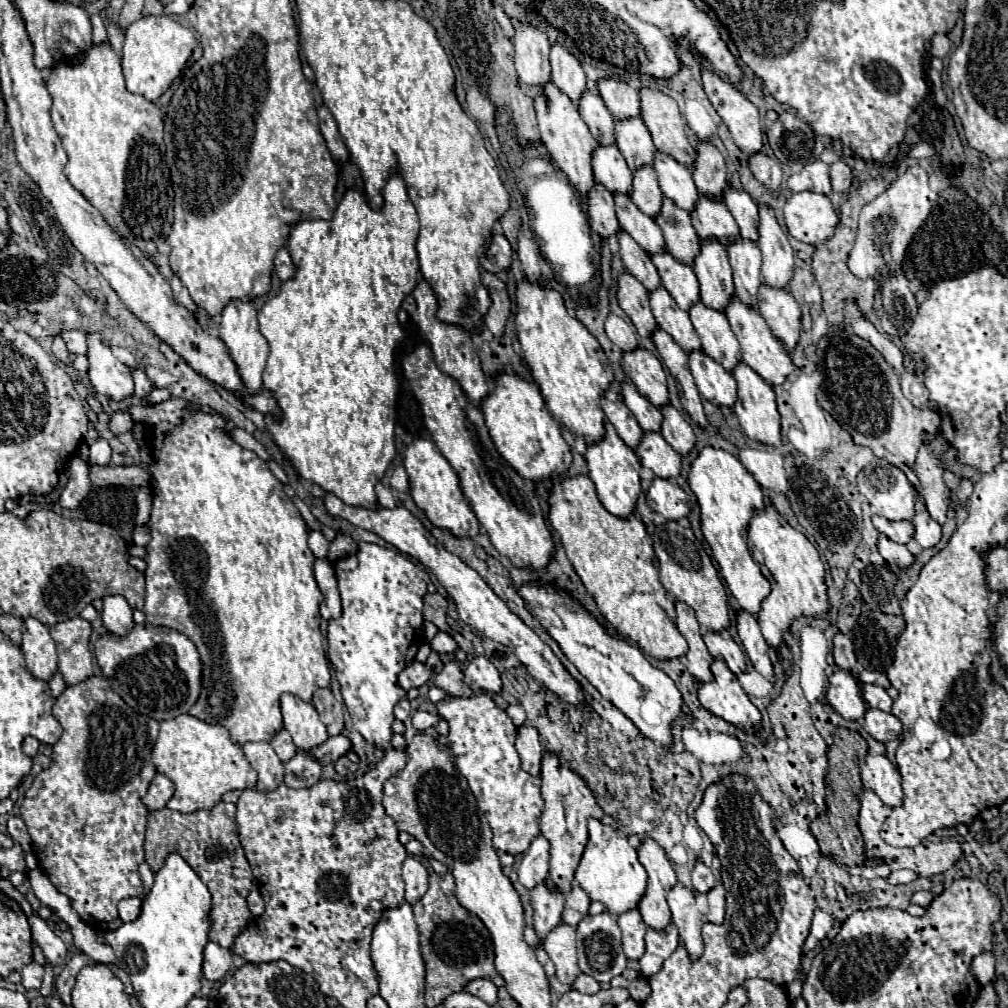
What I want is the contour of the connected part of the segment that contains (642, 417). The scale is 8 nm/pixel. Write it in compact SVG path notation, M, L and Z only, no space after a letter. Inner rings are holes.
M625 381L621 387L621 393L623 393L625 405L631 409L631 413L635 415L643 431L661 431L661 423L663 423L661 411L655 409L647 399L643 399L639 391L635 391L633 383Z

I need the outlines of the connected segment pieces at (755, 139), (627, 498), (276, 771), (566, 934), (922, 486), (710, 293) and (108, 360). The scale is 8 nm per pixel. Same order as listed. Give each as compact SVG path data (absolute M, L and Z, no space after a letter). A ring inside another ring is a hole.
M703 67L703 87L711 105L729 127L735 145L749 157L761 153L763 133L759 125L757 107L741 91L737 91L735 85L719 79L717 73L705 67Z
M605 421L605 437L595 443L595 445L589 445L587 447L587 465L589 465L589 477L593 475L593 483L597 487L597 495L599 495L599 501L603 503L603 507L615 515L615 517L629 517L637 505L637 497L641 493L641 479L639 479L639 469L641 469L641 463L637 461L637 455L633 449L629 449L621 439L619 435L615 433L613 425L609 421Z
M245 743L243 753L257 771L255 791L273 791L283 783L283 763L269 743Z
M565 923L555 927L555 931L551 931L551 935L545 939L545 951L555 963L557 979L567 985L571 985L581 975L577 967L575 943L575 927L567 927Z
M925 443L915 459L915 475L919 477L919 495L923 497L929 515L939 525L946 522L947 509L951 501L951 491L943 483L943 471L945 469L939 463L939 459L931 455L929 443Z
M701 241L701 253L695 257L693 271L701 285L701 303L715 311L725 311L735 285L731 277L731 265L727 251L719 241Z
M89 333L87 335L87 345L89 345L89 379L97 395L105 395L113 401L125 401L133 397L135 385L133 377L127 365L123 365L105 345L101 335Z

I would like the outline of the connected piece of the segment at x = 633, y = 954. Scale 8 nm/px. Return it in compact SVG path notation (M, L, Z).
M631 909L623 915L617 917L617 923L621 927L621 933L623 933L623 951L625 951L625 957L631 959L631 961L639 961L643 951L645 951L645 923L639 915L637 909Z

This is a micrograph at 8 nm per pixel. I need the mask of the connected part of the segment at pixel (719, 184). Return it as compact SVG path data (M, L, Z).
M699 143L693 165L693 179L701 195L721 199L727 189L727 167L723 155L711 143Z

